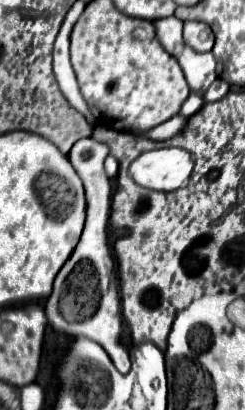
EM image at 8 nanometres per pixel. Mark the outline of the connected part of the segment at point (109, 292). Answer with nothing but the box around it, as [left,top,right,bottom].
[45,137,129,373]

